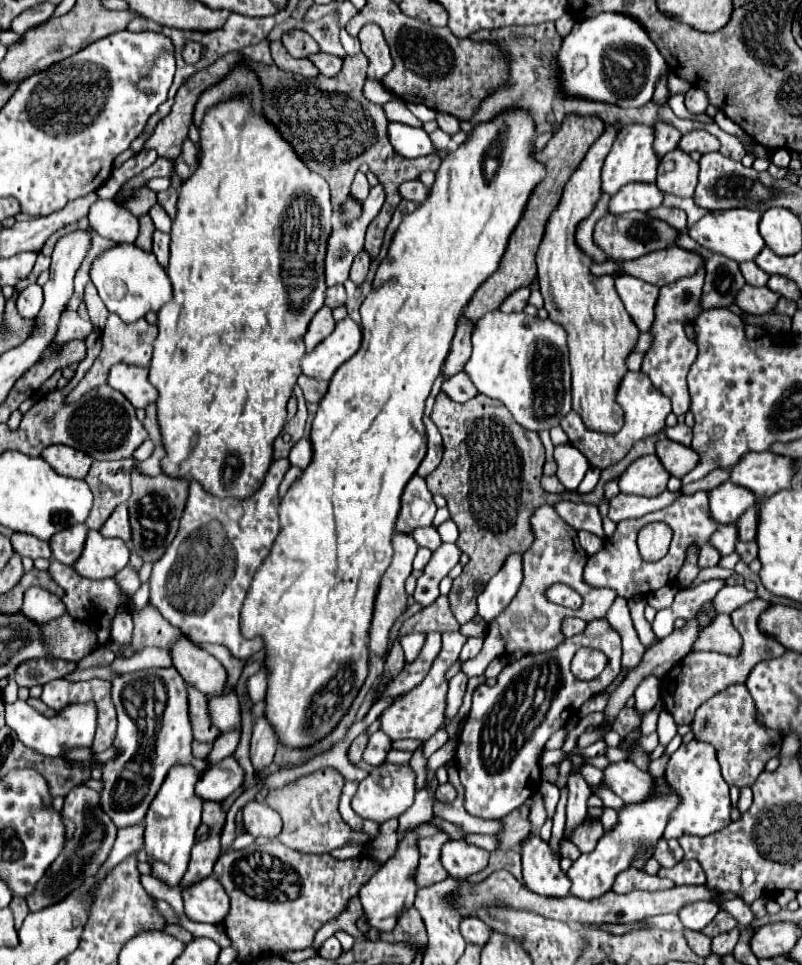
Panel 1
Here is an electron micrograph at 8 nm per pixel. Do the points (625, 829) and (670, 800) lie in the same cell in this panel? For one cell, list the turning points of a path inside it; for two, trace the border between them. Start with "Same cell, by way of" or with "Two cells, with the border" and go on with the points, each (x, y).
Same cell, by way of (632, 819)

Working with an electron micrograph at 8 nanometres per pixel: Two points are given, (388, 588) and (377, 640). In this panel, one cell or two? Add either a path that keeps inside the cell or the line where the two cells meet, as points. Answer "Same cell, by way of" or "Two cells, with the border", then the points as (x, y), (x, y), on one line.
Same cell, by way of (385, 614)

